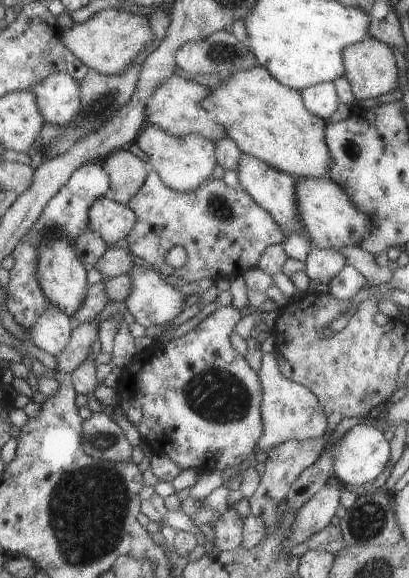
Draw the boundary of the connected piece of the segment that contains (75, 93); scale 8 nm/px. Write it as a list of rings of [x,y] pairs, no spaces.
[[[58,73],[34,86],[37,103],[47,124],[70,127],[82,111],[82,85],[68,73]]]

